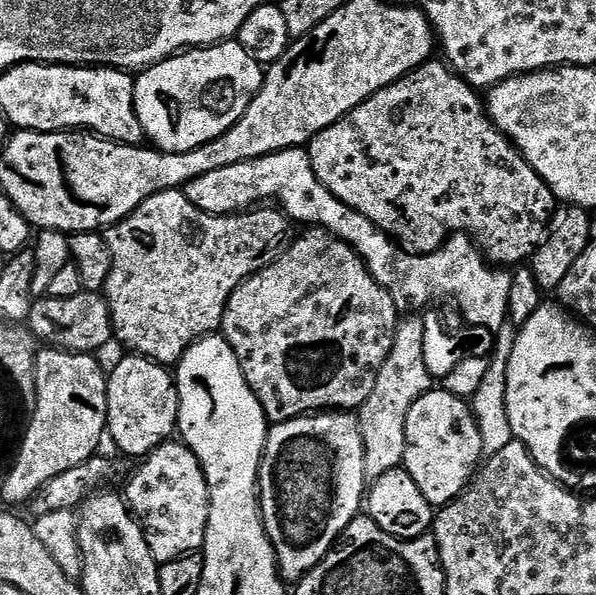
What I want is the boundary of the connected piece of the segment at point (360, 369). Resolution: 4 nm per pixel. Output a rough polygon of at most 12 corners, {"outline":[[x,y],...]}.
{"outline":[[310,227],[224,309],[271,424],[372,397],[400,322]]}

